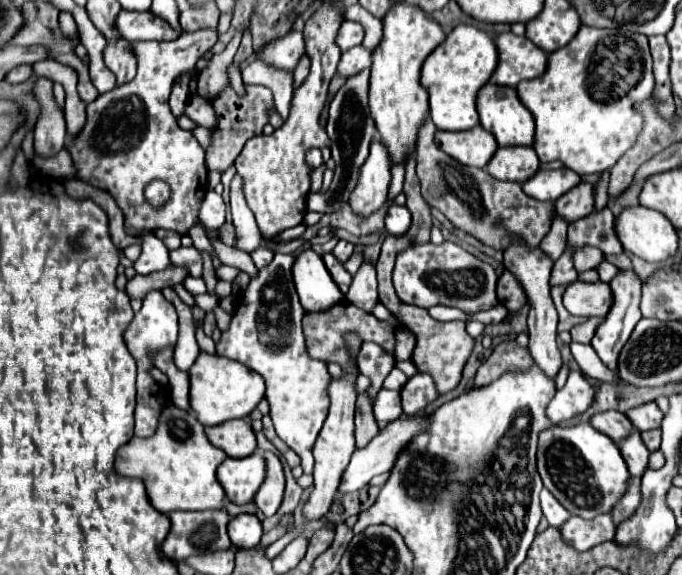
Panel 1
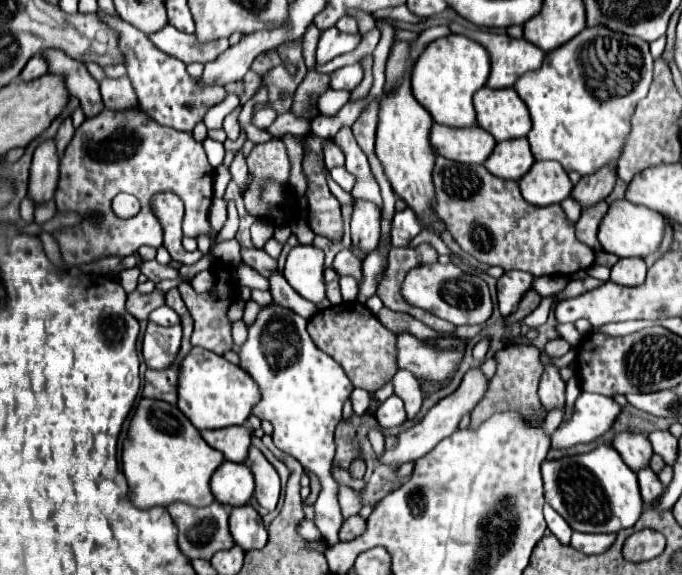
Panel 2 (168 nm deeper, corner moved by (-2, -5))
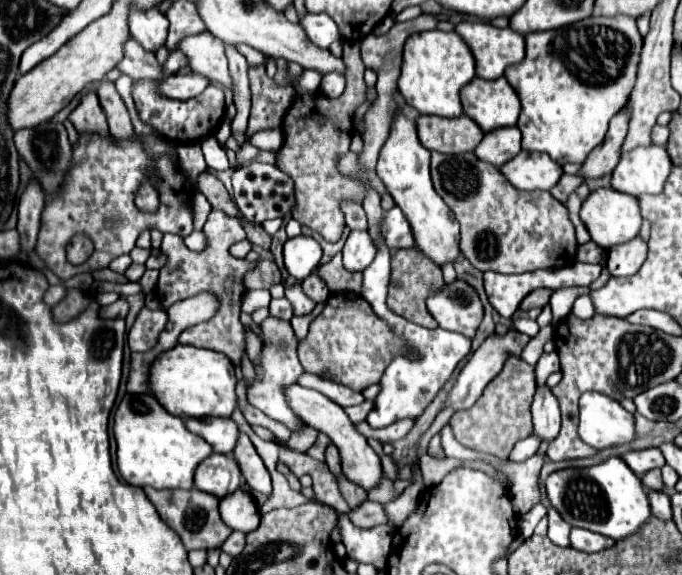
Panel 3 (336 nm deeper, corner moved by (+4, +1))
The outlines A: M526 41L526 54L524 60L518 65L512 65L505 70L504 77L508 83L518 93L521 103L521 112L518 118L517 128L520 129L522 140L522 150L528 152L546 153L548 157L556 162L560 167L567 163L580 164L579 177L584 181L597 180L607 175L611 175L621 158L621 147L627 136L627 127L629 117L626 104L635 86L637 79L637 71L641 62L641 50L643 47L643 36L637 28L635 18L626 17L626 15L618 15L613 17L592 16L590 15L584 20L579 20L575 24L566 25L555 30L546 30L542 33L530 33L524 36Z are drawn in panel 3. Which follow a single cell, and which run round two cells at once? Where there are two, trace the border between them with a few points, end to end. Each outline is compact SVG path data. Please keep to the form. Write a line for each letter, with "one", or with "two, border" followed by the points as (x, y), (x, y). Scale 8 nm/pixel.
A: two, border (625, 107), (608, 122), (603, 139), (582, 161), (581, 165)

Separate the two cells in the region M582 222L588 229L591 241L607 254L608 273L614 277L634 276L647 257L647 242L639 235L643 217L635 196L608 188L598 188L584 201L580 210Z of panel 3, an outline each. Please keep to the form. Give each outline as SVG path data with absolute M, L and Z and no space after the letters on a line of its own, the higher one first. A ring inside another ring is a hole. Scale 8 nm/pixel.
M612 187L591 191L591 195L582 205L580 215L588 229L591 241L598 244L605 252L612 246L619 246L637 238L643 221L638 199L635 196L617 192Z
M640 237L606 251L607 269L611 276L627 277L639 272L647 257L647 242Z

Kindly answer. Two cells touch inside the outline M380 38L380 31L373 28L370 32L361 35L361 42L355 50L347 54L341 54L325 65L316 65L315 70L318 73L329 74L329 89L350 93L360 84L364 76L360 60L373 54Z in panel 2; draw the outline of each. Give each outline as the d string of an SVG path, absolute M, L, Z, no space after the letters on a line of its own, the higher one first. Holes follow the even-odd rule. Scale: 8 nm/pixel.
M373 28L370 32L361 35L361 42L359 46L347 54L341 54L337 58L330 60L325 65L316 65L315 70L322 74L331 74L332 71L348 66L351 64L359 63L365 56L373 54L376 49L376 45L381 38L380 31L377 28Z
M359 62L332 71L329 75L329 89L352 92L363 79L364 70L362 67Z

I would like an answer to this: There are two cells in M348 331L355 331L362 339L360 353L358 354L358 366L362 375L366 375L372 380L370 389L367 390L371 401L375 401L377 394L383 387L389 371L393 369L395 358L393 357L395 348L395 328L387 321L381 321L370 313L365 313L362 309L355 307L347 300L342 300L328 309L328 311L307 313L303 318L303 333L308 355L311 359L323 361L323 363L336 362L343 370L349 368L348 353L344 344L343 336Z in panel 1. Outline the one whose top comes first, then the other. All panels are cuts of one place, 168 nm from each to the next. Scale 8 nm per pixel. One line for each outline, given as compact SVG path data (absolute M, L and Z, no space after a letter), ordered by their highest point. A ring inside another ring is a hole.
M342 300L328 309L328 311L307 313L303 318L303 333L308 355L311 359L323 361L323 363L336 362L343 370L349 368L348 353L343 336L348 331L355 331L363 342L370 341L381 346L387 353L394 353L395 328L387 321L381 321L370 313L355 307L347 300Z
M366 341L361 345L358 366L360 373L372 380L372 385L367 390L371 401L375 401L377 398L378 392L383 387L383 381L396 363L393 354L387 353L378 344Z

